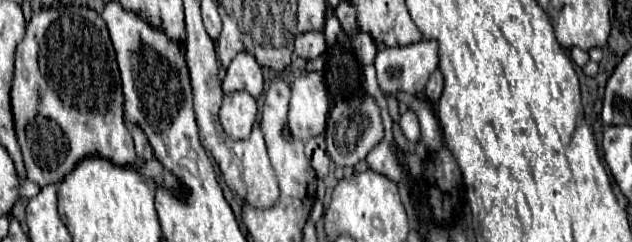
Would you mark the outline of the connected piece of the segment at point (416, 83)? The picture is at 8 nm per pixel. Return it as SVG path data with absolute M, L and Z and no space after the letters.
M421 39L417 43L411 43L407 47L387 47L377 53L375 57L375 69L377 69L377 79L379 87L383 93L395 93L399 89L407 93L419 93L425 89L429 75L437 69L439 57L437 57L437 41Z

